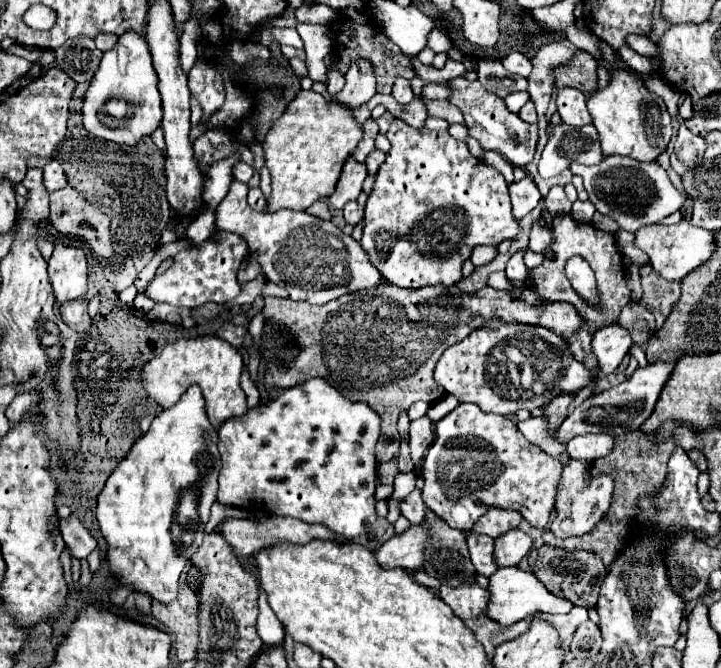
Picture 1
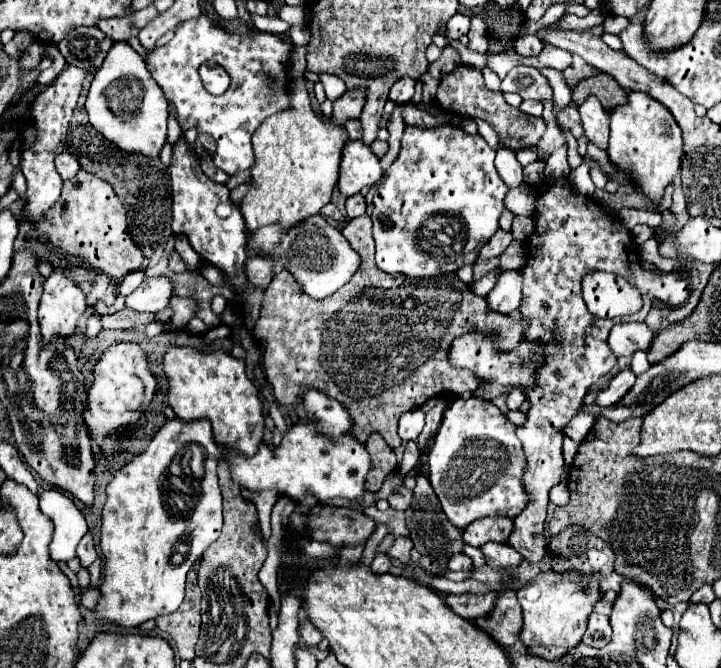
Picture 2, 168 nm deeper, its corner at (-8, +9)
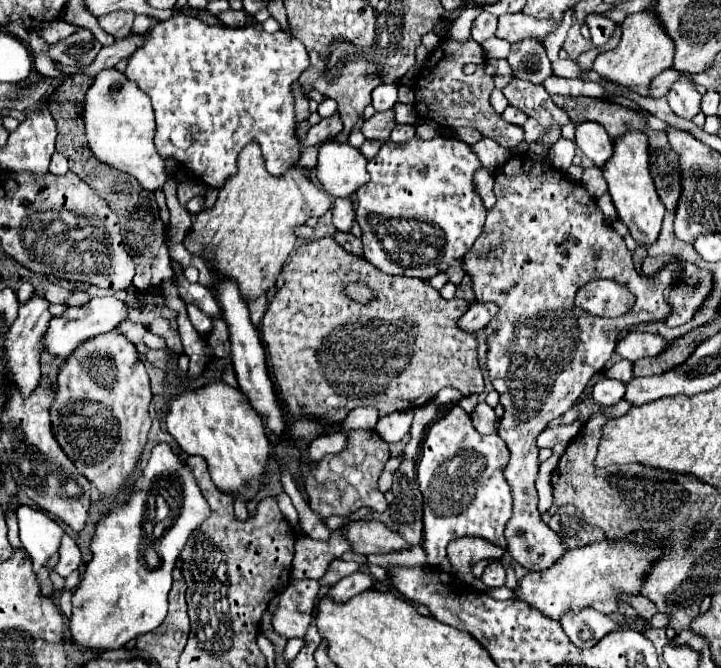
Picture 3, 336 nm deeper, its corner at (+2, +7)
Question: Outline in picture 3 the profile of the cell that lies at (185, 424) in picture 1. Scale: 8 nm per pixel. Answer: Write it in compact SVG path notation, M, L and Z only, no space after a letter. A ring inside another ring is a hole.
M159 444L153 448L151 458L143 470L143 474L135 480L129 490L129 500L123 506L117 506L109 514L105 514L95 530L91 542L93 560L87 564L81 584L73 590L73 612L69 618L69 636L71 642L81 650L117 650L123 648L129 640L153 632L167 616L167 594L171 590L171 572L175 568L175 560L183 550L187 538L193 530L197 530L209 518L209 504L201 496L197 482L191 470L185 466L185 458L171 452L167 444ZM143 548L155 548L159 556L159 566L149 570L143 560Z

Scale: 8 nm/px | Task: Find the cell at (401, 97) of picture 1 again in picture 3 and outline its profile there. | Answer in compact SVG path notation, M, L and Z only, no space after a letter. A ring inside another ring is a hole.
M385 84L385 86L377 86L377 90L373 90L373 108L375 112L385 112L391 110L397 102L397 84Z

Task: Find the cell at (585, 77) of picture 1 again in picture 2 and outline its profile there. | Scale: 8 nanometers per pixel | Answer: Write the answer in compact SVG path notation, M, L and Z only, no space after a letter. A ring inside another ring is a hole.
M595 72L593 76L583 78L573 86L575 104L581 104L583 96L589 96L589 94L595 94L601 100L605 110L615 108L615 104L623 104L623 100L627 98L625 90L617 84L617 80L605 72Z

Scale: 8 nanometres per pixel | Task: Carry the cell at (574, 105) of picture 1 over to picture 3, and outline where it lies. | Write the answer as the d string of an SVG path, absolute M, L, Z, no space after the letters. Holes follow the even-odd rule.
M597 122L579 124L575 142L579 150L599 168L603 168L613 154L613 140L609 138L609 134L605 134L603 126L597 126Z

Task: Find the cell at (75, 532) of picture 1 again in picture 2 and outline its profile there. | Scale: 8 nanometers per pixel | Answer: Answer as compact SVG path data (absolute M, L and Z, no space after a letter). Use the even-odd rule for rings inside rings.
M87 532L85 536L83 536L83 540L79 542L79 546L77 546L77 556L79 556L79 560L81 560L81 566L89 566L93 560L97 560L97 550L95 550L95 542L93 542L93 534L91 532Z

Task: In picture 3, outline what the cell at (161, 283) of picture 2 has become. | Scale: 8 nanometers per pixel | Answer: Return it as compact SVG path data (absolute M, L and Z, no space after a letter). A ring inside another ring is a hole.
M103 296L103 298L91 298L87 304L79 308L67 308L63 316L55 316L51 324L47 326L43 334L43 350L49 352L55 358L65 360L67 354L71 354L77 348L77 342L85 342L85 338L91 338L93 334L105 334L111 332L125 320L127 306L119 302L115 296Z

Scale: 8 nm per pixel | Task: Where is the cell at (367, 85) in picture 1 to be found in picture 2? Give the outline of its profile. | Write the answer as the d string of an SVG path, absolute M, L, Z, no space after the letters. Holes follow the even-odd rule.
M351 88L341 98L333 102L333 114L331 120L335 124L345 124L349 118L359 118L363 104L367 98L367 88Z

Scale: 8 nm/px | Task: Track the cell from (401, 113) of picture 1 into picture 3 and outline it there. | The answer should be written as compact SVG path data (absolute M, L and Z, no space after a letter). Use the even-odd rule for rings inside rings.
M395 126L391 130L391 136L389 136L389 142L395 142L395 144L403 144L407 140L411 140L415 136L415 128L413 126Z

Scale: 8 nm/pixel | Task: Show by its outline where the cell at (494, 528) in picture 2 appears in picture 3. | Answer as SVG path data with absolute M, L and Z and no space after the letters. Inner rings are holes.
M461 538L459 542L451 542L447 550L447 558L451 562L453 574L469 584L475 580L471 572L471 566L475 562L501 558L503 554L505 550L497 550L497 546L489 546L487 542L481 542L481 538Z

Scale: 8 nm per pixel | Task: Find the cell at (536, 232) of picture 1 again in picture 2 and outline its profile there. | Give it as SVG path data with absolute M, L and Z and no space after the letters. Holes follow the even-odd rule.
M521 184L507 194L507 208L513 214L533 216L535 214L535 202L537 202L537 194L535 194L535 188L529 184Z

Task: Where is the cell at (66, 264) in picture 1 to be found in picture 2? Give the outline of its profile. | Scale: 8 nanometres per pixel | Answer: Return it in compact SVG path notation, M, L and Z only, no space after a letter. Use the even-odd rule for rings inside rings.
M53 270L45 282L45 292L39 304L41 336L45 340L49 340L53 334L71 336L85 310L85 292L73 280L69 280L63 270Z

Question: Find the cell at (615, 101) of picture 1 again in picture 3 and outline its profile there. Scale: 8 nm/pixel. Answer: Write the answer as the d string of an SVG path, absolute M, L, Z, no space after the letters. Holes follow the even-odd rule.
M631 130L625 134L625 138L615 140L613 144L613 156L603 168L605 180L609 184L609 194L613 198L613 204L617 208L619 220L629 228L629 234L635 238L639 246L651 246L661 230L665 206L661 206L661 200L657 198L653 178L649 174L649 148L645 134L639 134L637 130Z

